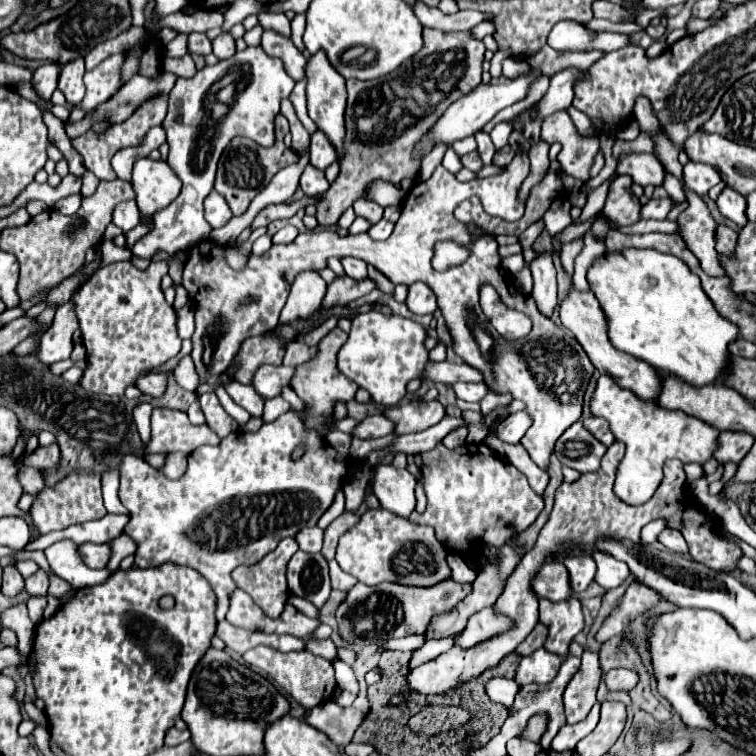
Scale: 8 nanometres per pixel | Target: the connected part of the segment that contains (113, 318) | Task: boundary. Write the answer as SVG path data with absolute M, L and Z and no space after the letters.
M114 262L100 268L74 296L88 358L88 368L80 382L84 390L122 396L124 388L144 376L146 370L180 352L182 340L176 334L176 312L164 300L160 288L164 274L168 274L168 262L150 262L146 270L138 270L130 262Z

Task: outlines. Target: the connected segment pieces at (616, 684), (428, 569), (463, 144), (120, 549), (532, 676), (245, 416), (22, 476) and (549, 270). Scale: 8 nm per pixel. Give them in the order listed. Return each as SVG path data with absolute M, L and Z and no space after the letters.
M614 668L606 674L606 686L610 690L626 690L630 692L638 682L638 674L634 670L626 670L626 668Z
M382 508L368 510L362 514L360 522L348 530L336 550L336 562L358 582L374 586L380 582L398 582L406 586L434 586L452 576L446 562L446 548L436 540L434 528L418 526L406 518L390 514Z
M470 136L470 138L466 138L466 140L456 140L456 142L452 144L452 148L458 152L458 156L464 156L464 154L476 150L476 140L474 140L474 136Z
M126 534L118 536L116 540L112 540L110 548L112 548L112 558L108 562L108 570L112 570L112 572L118 570L118 564L120 564L122 558L126 558L126 556L130 556L130 554L136 552L134 540L130 540L130 536L126 536Z
M540 648L534 654L530 654L530 656L526 656L526 658L520 660L520 664L516 668L514 682L518 686L530 684L530 682L548 684L556 676L560 664L562 664L560 656L556 656L556 654L546 652L544 648Z
M220 386L220 388L216 388L216 394L218 394L218 398L220 398L220 402L222 402L222 406L224 406L224 410L242 426L242 424L246 424L248 420L250 420L250 414L244 410L244 408L240 408L238 404L234 404L232 400L230 400L230 396L226 394L226 390Z
M21 467L18 474L19 482L22 482L22 488L24 492L28 494L38 494L38 490L42 490L46 486L44 482L44 476L42 476L42 470L38 470L33 467Z
M540 254L532 264L530 272L534 276L534 290L532 298L538 304L538 310L546 316L552 318L552 312L558 304L558 286L556 286L556 270L552 266L550 254Z

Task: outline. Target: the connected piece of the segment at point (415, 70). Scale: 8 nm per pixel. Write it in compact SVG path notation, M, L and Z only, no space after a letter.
M448 32L442 36L442 40L436 40L436 36L430 36L424 40L424 48L402 68L390 72L388 76L376 78L376 80L348 80L348 140L346 140L346 156L340 160L340 176L330 186L326 194L322 194L322 202L316 206L316 218L320 226L332 226L338 222L342 212L350 208L366 190L366 184L370 184L376 178L390 180L396 186L400 180L410 178L414 184L420 182L420 158L414 156L416 144L430 132L430 128L436 124L438 116L452 104L452 100L458 100L466 94L470 94L478 84L482 76L482 62L484 62L486 46L482 40L476 40L472 32Z

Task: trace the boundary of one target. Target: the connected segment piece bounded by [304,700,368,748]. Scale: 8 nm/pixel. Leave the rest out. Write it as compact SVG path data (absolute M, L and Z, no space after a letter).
M326 702L326 704L318 704L312 710L308 710L306 714L306 722L314 728L318 728L320 732L324 732L336 746L344 748L352 742L354 732L358 730L358 726L366 720L368 712L356 710L354 706L350 708L340 708L336 702Z

